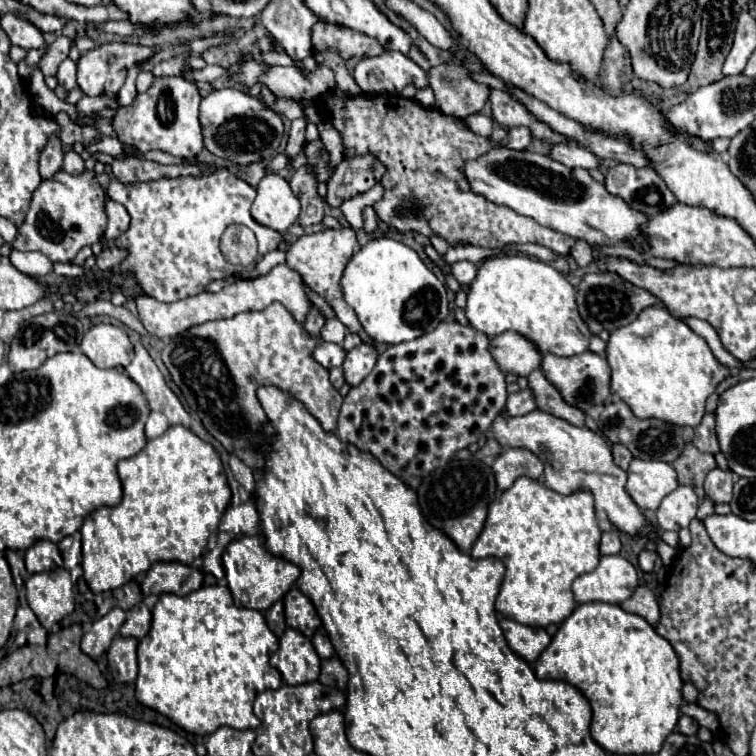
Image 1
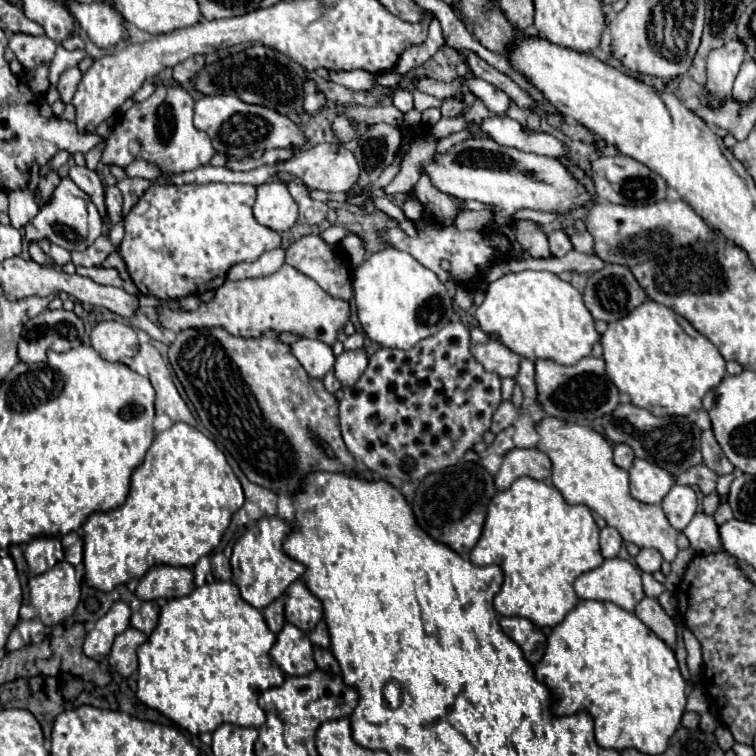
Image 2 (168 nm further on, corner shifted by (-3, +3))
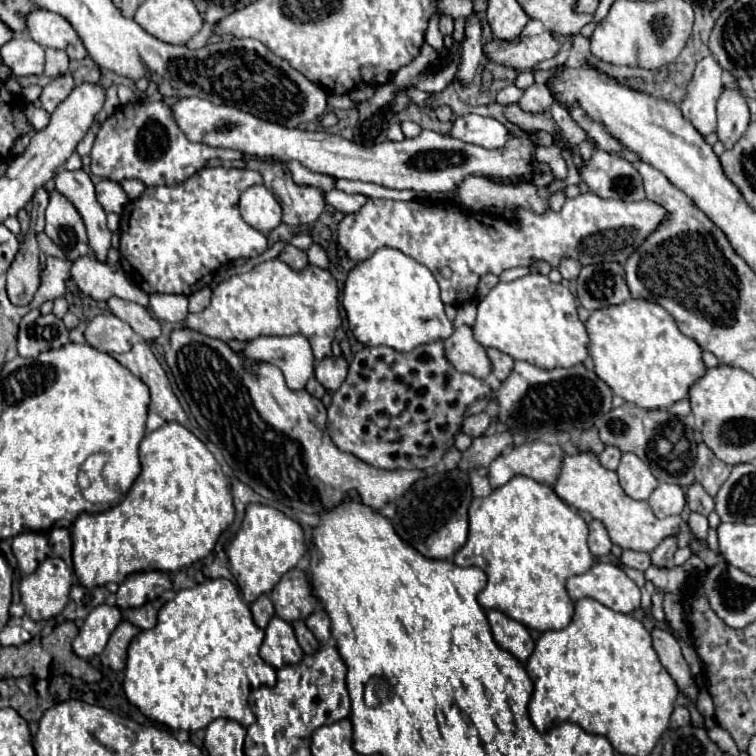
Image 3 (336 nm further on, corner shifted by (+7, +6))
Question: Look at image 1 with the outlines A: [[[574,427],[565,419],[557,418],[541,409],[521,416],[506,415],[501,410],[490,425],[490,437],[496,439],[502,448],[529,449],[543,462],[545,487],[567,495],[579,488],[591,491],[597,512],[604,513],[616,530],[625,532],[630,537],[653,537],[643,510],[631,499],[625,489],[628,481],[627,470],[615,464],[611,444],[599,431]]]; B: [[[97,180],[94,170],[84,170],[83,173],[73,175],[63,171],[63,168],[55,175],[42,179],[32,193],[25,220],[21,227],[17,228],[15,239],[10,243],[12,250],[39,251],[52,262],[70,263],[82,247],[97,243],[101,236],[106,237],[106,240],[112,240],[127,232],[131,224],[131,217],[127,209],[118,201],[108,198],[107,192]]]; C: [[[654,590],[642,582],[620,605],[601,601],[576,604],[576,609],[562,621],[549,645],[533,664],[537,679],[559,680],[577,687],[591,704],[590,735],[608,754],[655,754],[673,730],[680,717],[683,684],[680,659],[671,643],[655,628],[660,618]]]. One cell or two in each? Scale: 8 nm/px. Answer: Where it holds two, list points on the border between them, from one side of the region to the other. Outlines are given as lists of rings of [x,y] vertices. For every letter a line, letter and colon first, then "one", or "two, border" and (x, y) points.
A: one
B: two, border (108, 198), (105, 201), (107, 223), (104, 235)
C: two, border (619, 606), (628, 612), (640, 614), (653, 627)

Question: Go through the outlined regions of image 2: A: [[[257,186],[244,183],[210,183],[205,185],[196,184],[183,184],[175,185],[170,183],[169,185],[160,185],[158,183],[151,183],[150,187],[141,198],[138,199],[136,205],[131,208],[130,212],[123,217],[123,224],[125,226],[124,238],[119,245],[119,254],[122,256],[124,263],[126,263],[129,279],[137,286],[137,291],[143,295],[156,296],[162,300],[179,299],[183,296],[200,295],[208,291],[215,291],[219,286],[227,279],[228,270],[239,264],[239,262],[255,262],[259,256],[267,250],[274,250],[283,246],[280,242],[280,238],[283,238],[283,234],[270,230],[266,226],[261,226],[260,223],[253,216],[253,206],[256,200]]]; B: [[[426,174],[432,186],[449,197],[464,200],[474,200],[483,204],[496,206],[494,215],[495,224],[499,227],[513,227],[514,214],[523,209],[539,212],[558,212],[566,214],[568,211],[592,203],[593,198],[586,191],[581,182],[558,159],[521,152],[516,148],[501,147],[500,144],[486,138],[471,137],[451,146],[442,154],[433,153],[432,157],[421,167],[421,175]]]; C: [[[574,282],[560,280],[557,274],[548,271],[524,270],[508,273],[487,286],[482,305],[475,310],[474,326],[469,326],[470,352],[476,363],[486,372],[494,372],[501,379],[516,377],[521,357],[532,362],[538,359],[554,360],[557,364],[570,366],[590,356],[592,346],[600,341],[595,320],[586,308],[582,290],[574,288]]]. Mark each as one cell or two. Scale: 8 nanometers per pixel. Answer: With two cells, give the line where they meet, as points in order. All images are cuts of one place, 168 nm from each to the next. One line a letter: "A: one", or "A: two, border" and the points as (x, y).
A: one
B: one
C: two, border (476, 323), (486, 334), (494, 337), (520, 357)

